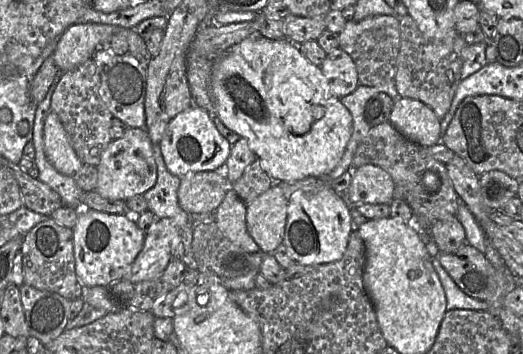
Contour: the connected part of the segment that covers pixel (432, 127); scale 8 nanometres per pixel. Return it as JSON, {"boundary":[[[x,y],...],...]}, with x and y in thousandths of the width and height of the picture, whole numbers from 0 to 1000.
{"boundary":[[[761,277],[753,288],[744,345],[772,387],[801,412],[822,415],[843,398],[843,339],[801,282]]]}

